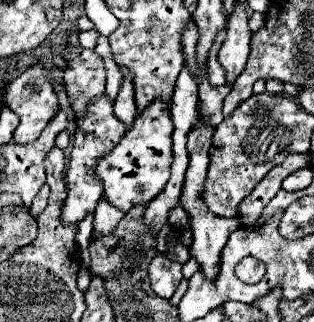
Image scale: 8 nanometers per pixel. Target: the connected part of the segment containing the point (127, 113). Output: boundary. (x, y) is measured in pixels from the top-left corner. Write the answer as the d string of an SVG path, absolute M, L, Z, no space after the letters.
M120 67L122 71L122 85L116 97L116 105L114 105L114 113L116 117L130 127L136 119L136 101L134 101L134 91L132 91L132 71L128 71L126 67Z

